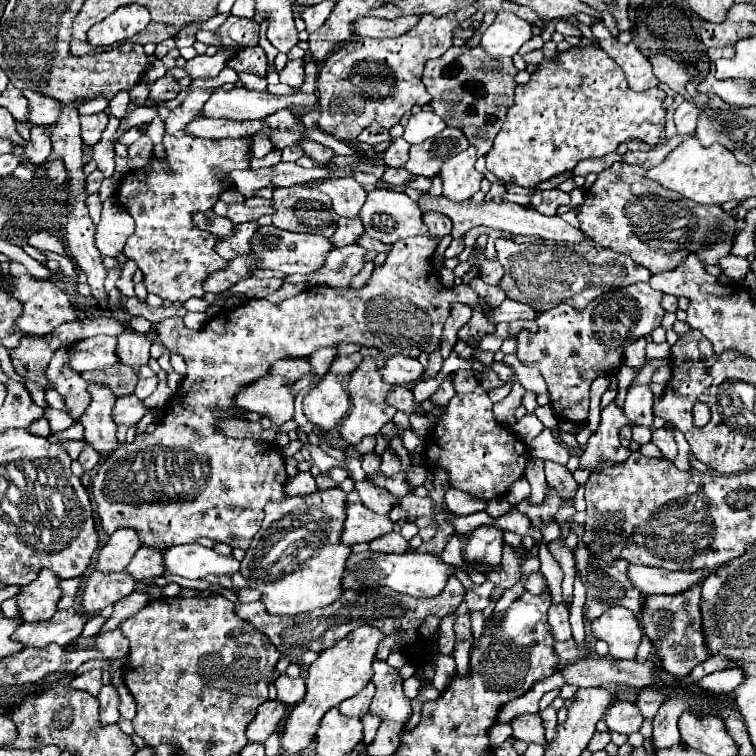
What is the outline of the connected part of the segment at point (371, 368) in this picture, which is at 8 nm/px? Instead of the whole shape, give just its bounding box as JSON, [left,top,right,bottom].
[341,354,395,444]

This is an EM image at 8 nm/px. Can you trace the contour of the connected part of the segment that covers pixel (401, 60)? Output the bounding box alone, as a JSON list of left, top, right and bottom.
[317,10,477,140]

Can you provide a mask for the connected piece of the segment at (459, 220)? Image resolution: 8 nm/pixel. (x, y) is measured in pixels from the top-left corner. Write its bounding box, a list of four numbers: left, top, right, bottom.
[417,196,583,242]

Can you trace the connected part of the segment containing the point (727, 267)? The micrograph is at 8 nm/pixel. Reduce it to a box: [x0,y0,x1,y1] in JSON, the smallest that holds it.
[719,256,749,282]

